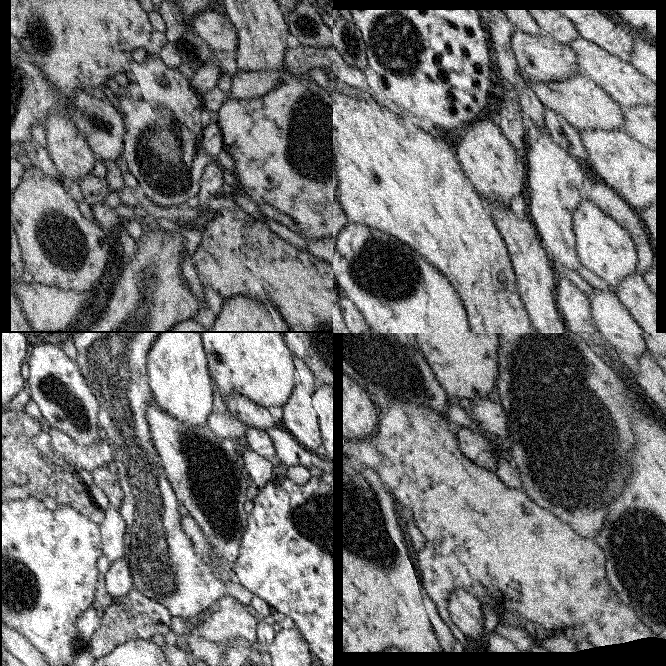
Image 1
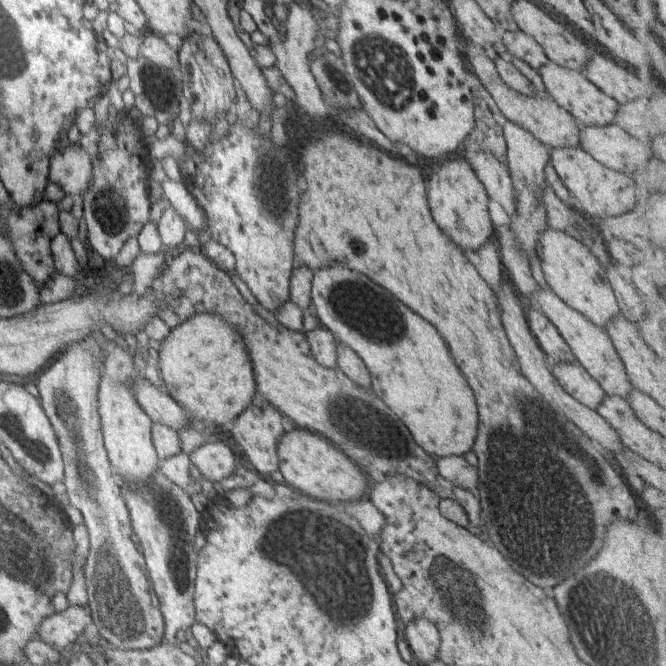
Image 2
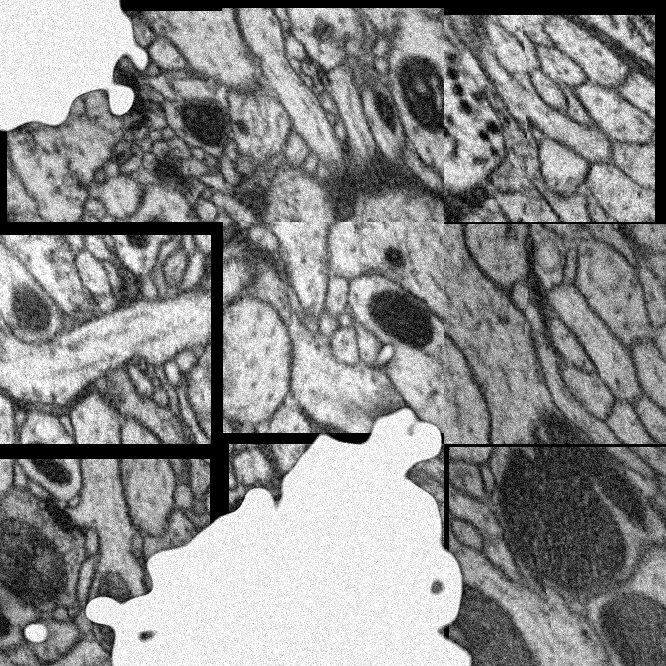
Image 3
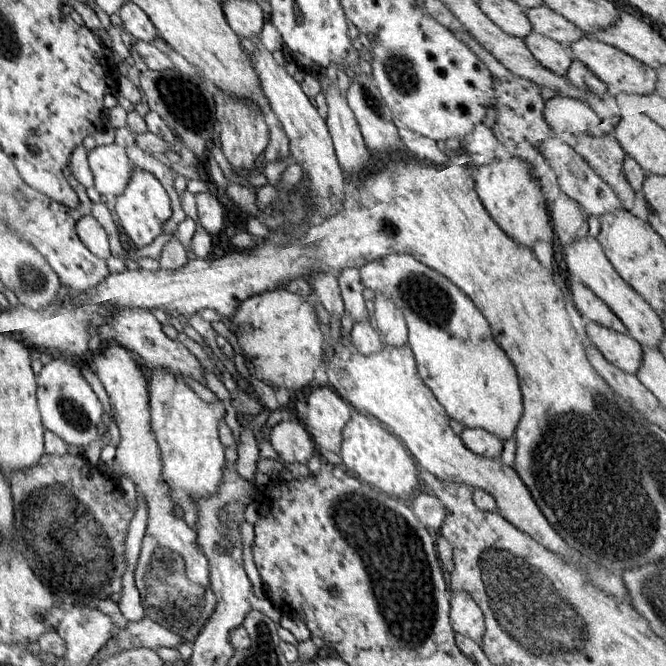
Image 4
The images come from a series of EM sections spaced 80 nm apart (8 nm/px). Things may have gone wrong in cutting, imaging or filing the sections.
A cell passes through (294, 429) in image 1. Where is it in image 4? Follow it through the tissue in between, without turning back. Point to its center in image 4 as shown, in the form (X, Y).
(327, 410)

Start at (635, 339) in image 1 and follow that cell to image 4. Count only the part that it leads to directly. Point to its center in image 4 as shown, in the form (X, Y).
(622, 350)

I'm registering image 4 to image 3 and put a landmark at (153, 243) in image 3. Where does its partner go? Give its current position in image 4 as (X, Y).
(154, 218)

